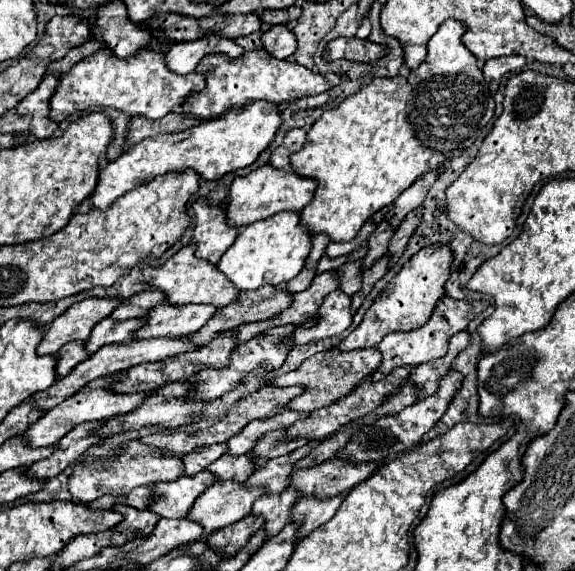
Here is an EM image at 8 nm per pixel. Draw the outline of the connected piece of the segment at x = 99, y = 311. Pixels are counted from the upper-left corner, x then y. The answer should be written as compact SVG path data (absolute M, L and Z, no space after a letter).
M88 297L74 303L64 315L54 319L38 345L38 355L54 355L70 341L84 341L96 323L106 319L122 299L118 297Z

